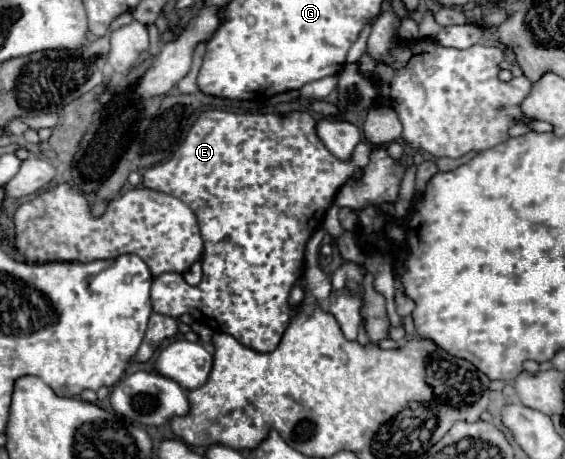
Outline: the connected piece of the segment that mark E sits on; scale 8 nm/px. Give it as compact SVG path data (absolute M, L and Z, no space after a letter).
M206 110L198 116L198 120L194 122L194 126L188 130L186 140L182 142L182 146L174 152L174 156L158 166L152 166L144 172L142 184L150 190L156 192L164 192L170 196L180 198L186 206L190 206L190 210L196 214L202 238L204 238L204 266L202 266L202 282L198 286L190 286L182 274L160 274L154 282L152 282L152 306L154 312L158 314L166 314L172 318L180 318L182 314L190 314L198 324L214 330L214 332L226 332L232 334L238 342L242 342L244 346L258 350L258 352L272 352L278 342L282 340L282 334L292 318L292 310L288 306L288 296L292 286L300 280L302 272L304 272L304 246L310 240L310 236L314 234L314 228L320 226L320 222L326 216L326 210L332 206L338 190L346 184L346 180L352 176L352 172L356 168L364 168L368 164L368 156L370 156L370 146L366 142L360 142L354 150L354 158L350 162L338 162L338 158L334 158L330 154L330 150L324 146L324 142L318 138L316 134L316 126L314 119L308 112L288 112L288 114L232 114L232 112L222 112L222 110Z

